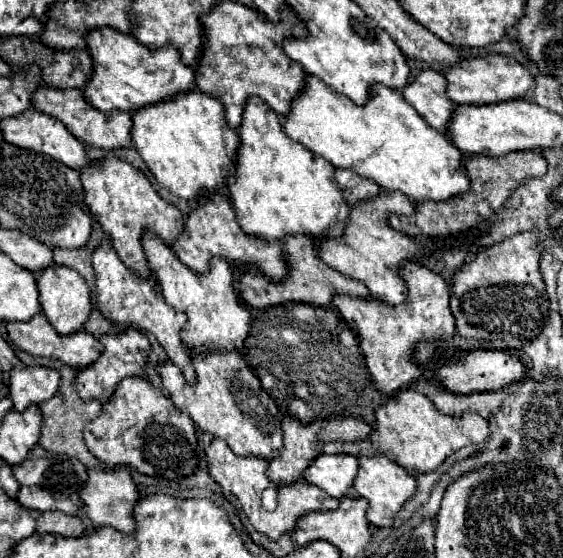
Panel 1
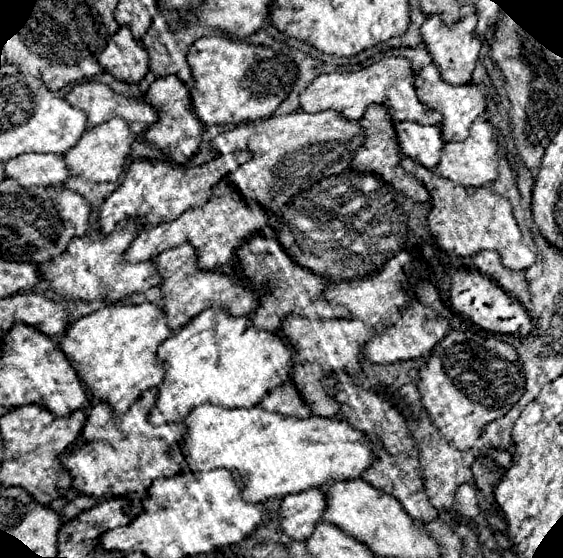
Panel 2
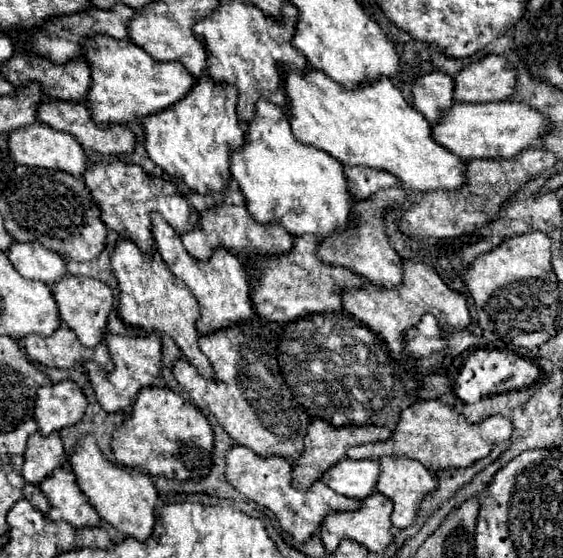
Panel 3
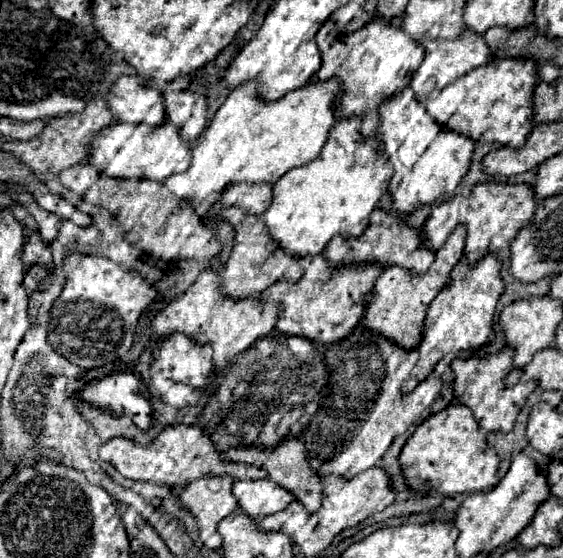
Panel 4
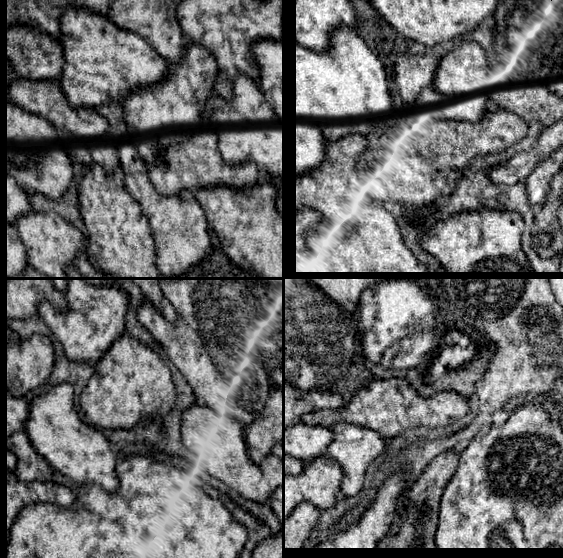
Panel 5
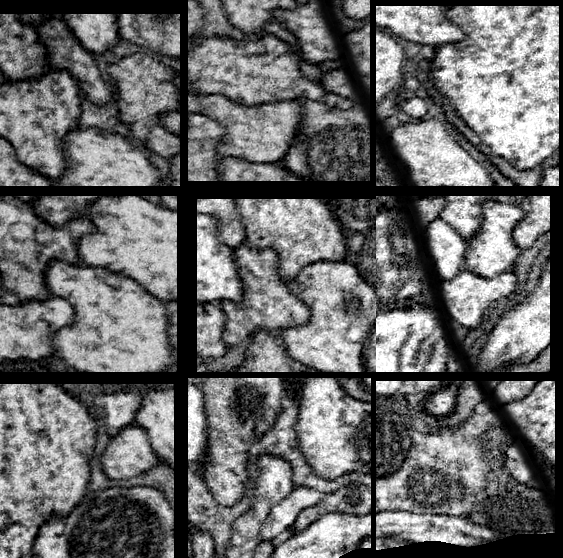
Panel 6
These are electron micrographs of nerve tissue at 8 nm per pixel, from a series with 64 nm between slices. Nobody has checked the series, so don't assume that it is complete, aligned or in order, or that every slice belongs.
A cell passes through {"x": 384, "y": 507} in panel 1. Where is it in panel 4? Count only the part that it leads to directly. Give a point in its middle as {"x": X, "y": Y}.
{"x": 209, "y": 499}

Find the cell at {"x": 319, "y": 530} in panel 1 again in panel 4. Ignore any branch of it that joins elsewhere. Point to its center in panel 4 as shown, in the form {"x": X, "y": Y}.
{"x": 241, "y": 542}

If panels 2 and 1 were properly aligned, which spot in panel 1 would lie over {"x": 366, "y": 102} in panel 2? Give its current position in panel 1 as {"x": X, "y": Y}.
{"x": 258, "y": 474}

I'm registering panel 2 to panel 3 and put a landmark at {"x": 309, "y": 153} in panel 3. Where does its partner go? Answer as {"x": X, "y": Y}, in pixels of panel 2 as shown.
{"x": 211, "y": 401}

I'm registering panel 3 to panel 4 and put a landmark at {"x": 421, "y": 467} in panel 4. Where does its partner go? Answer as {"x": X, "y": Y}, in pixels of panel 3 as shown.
{"x": 186, "y": 440}

